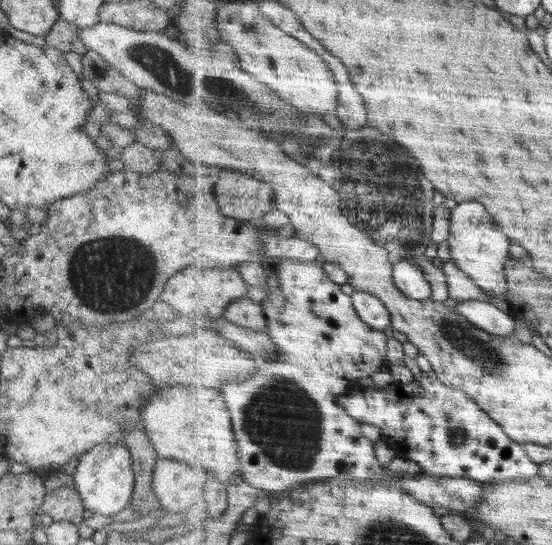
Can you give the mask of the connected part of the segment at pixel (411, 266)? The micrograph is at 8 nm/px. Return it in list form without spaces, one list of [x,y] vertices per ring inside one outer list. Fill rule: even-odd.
[[[411,260],[395,262],[394,280],[399,289],[413,299],[428,300],[433,298],[433,284],[427,278],[427,271]]]

